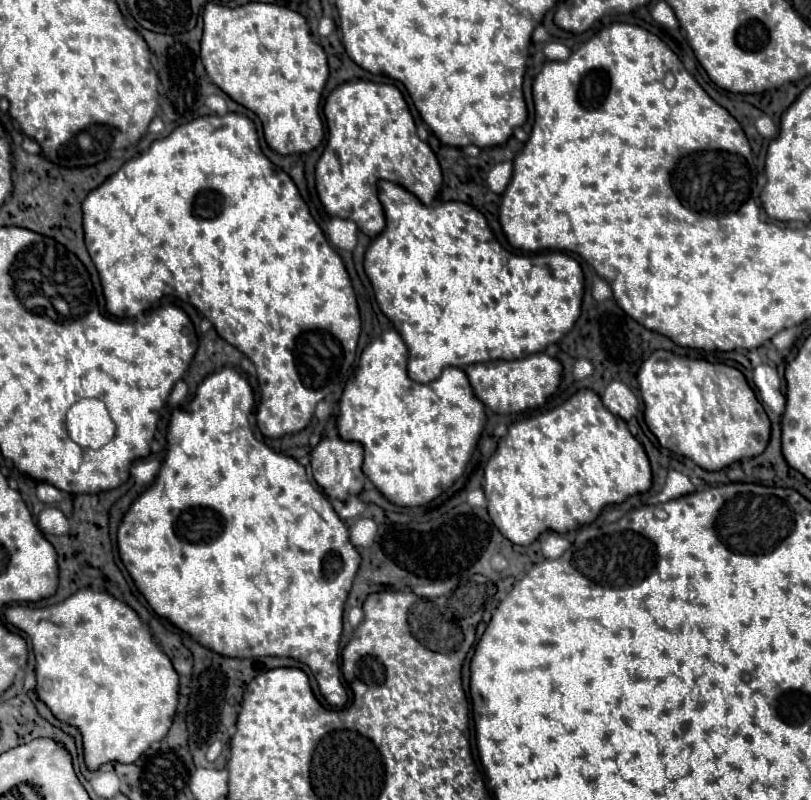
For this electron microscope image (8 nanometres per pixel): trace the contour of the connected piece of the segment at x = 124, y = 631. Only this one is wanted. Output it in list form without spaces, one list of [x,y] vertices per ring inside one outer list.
[[[81,588],[63,602],[47,608],[9,604],[5,618],[29,634],[37,658],[37,694],[59,720],[79,728],[89,770],[97,770],[109,760],[135,762],[153,742],[167,736],[179,702],[179,676],[169,656],[153,640],[149,626],[131,606],[109,592]]]

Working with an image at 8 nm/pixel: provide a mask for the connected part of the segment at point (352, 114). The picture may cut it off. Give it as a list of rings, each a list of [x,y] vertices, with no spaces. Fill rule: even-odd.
[[[345,82],[337,86],[329,98],[325,100],[323,114],[327,118],[329,128],[329,140],[325,146],[325,152],[321,154],[315,178],[317,178],[317,192],[319,198],[331,216],[349,218],[353,220],[361,232],[375,238],[385,228],[385,212],[377,198],[377,182],[379,180],[395,180],[407,190],[411,190],[423,204],[431,204],[437,196],[443,176],[441,168],[437,166],[437,156],[429,148],[427,142],[423,142],[417,134],[417,126],[413,122],[413,116],[409,112],[409,106],[397,86],[391,84],[377,84],[377,82]]]

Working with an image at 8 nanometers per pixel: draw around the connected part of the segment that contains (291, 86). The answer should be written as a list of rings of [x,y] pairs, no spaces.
[[[209,2],[203,10],[203,22],[205,28],[201,38],[201,54],[209,78],[235,102],[253,110],[261,118],[267,144],[279,154],[309,152],[317,148],[325,136],[319,116],[319,102],[329,78],[329,66],[323,48],[311,36],[307,20],[299,12],[277,4],[249,2],[237,8],[227,8]]]

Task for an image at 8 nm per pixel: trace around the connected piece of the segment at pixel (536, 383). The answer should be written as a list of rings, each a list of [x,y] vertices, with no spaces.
[[[545,352],[531,354],[521,360],[493,360],[483,364],[471,364],[465,368],[475,396],[497,414],[517,414],[529,408],[541,406],[559,386],[563,366],[557,358],[547,356]]]

